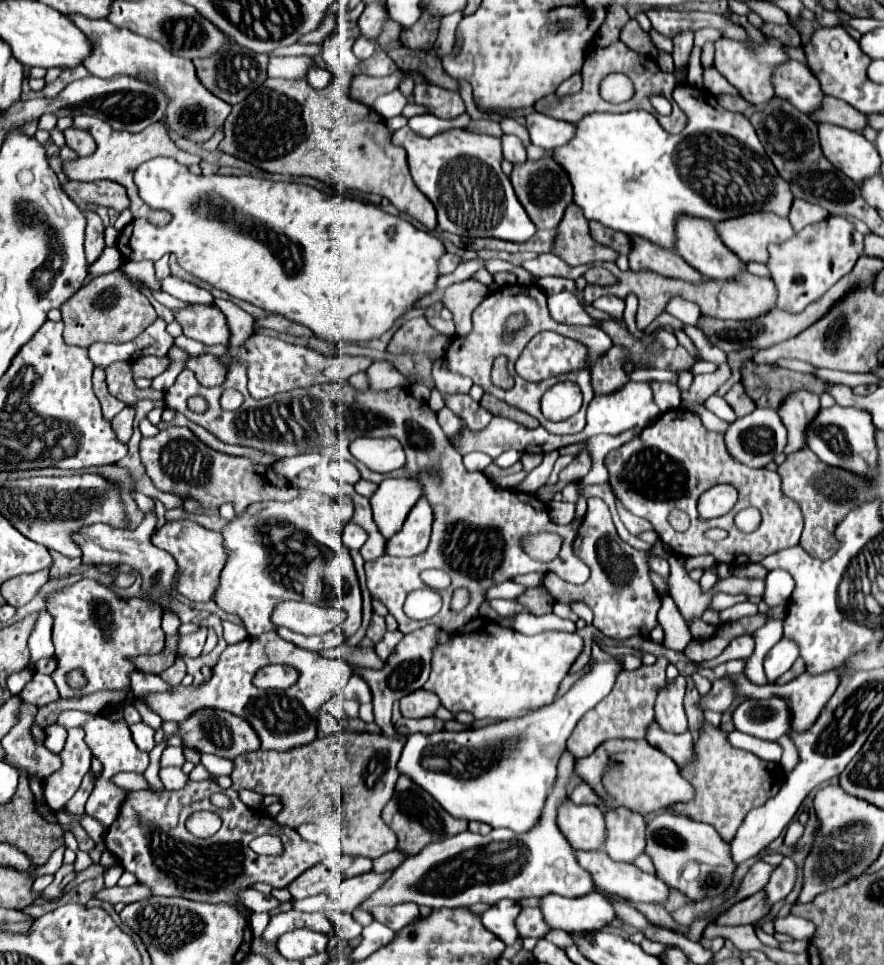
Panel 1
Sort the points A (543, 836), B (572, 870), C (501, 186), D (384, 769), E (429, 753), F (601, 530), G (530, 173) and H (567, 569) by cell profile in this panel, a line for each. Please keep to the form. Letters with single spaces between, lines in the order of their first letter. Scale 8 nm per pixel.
A B
C
D
E
F
G
H

